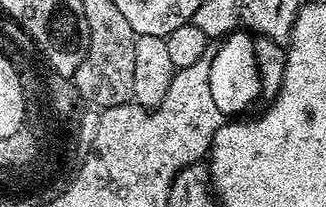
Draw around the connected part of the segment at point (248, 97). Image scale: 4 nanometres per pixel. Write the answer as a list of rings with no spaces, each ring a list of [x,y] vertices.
[[[244,30],[231,32],[216,45],[211,62],[211,95],[225,118],[233,118],[256,102],[267,102],[271,80],[277,78],[277,55],[267,48],[267,38],[258,38]]]

